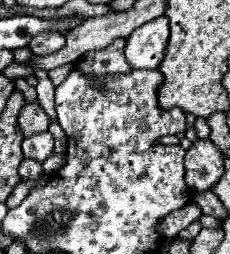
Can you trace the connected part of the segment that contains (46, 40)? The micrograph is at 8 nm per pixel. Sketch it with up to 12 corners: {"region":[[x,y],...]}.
{"region":[[38,34],[28,48],[36,56],[64,48],[62,34]]}

